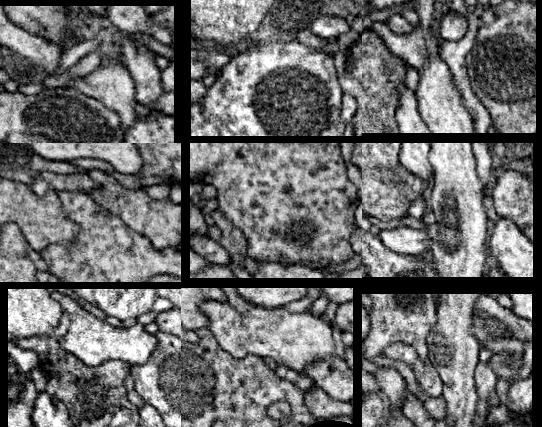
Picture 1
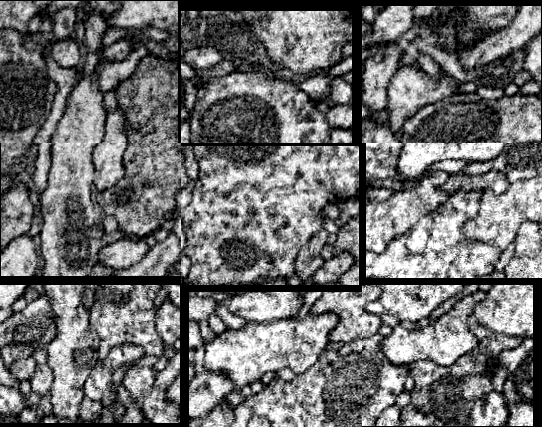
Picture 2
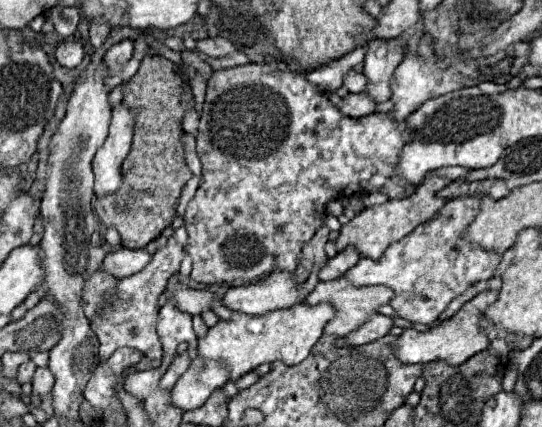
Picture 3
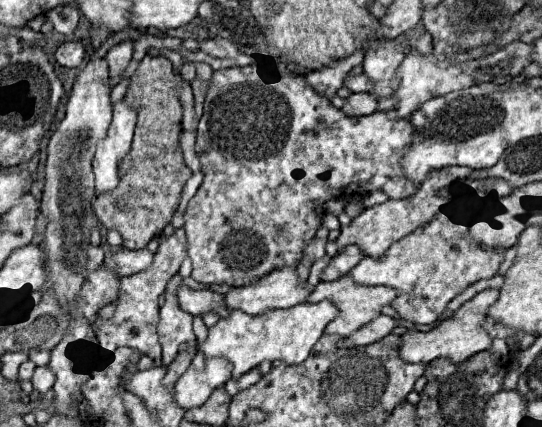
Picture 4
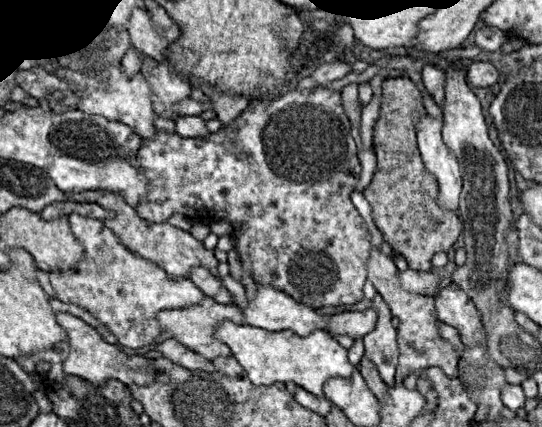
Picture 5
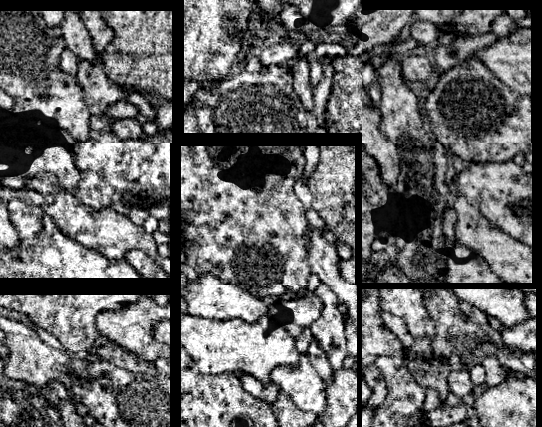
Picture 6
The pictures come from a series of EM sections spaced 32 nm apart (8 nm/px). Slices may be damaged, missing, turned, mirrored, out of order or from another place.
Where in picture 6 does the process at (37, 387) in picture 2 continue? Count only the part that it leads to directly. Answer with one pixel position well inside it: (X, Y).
(459, 383)

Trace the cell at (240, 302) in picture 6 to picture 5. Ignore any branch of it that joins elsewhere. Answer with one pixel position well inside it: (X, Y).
(272, 310)

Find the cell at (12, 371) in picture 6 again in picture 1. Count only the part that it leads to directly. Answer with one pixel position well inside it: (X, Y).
(95, 342)

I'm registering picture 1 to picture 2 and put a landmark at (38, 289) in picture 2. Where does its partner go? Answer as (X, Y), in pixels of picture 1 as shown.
(487, 269)

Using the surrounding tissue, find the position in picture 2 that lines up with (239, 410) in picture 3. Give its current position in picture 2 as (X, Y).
(246, 417)

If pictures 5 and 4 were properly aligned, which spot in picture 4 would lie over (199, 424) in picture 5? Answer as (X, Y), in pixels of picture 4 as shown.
(358, 401)

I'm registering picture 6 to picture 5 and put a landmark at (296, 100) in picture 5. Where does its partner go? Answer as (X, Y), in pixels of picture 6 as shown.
(246, 80)

